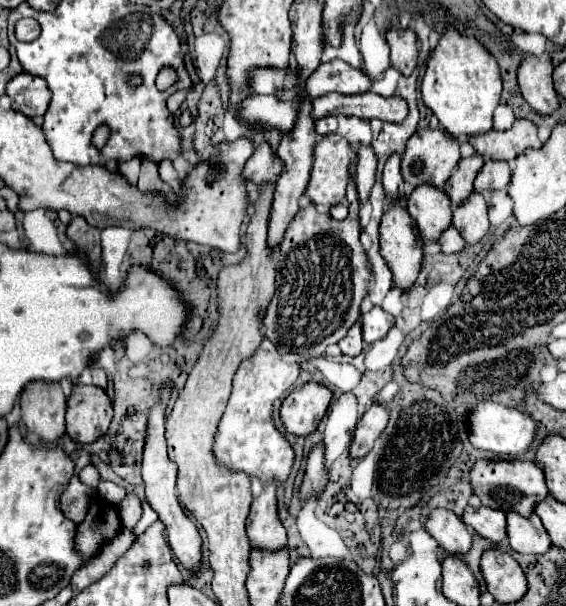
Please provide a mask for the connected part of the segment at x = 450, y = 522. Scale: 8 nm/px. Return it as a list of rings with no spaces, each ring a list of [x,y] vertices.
[[[434,511],[426,523],[428,533],[440,543],[440,547],[450,555],[464,555],[472,547],[472,533],[466,529],[464,521],[452,511]]]

